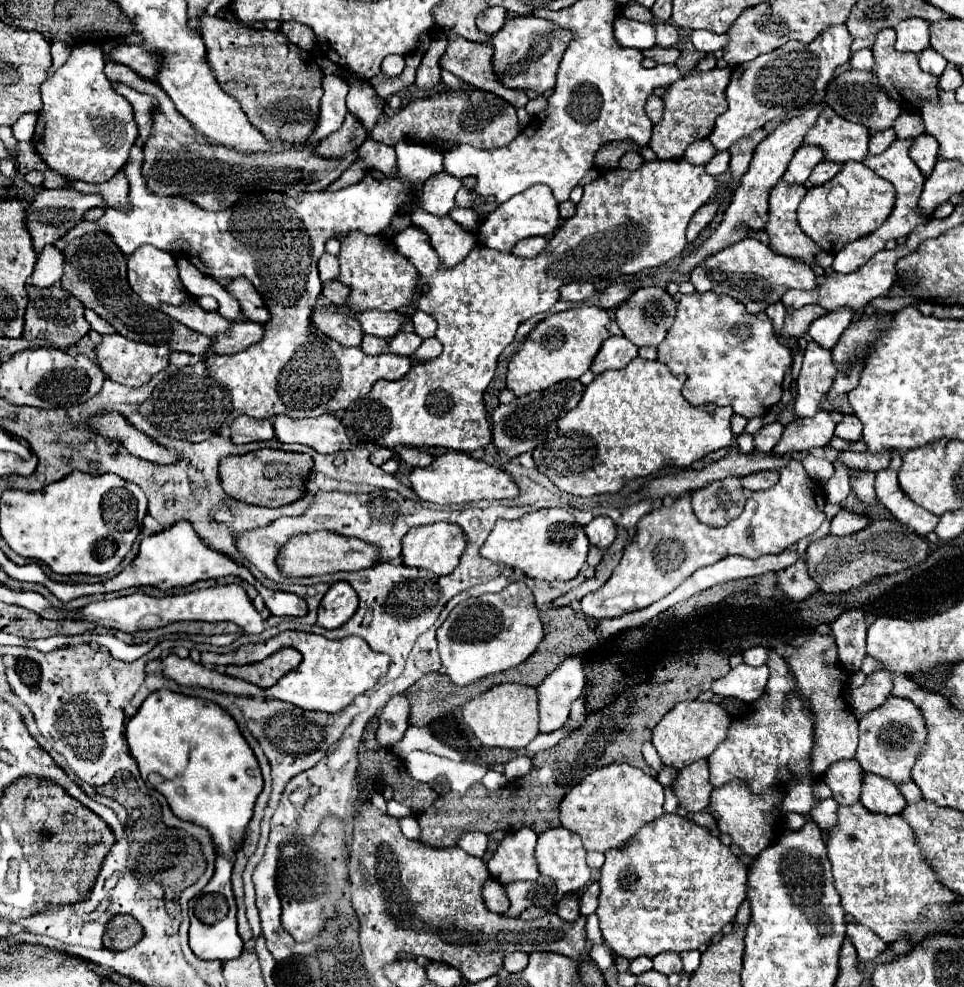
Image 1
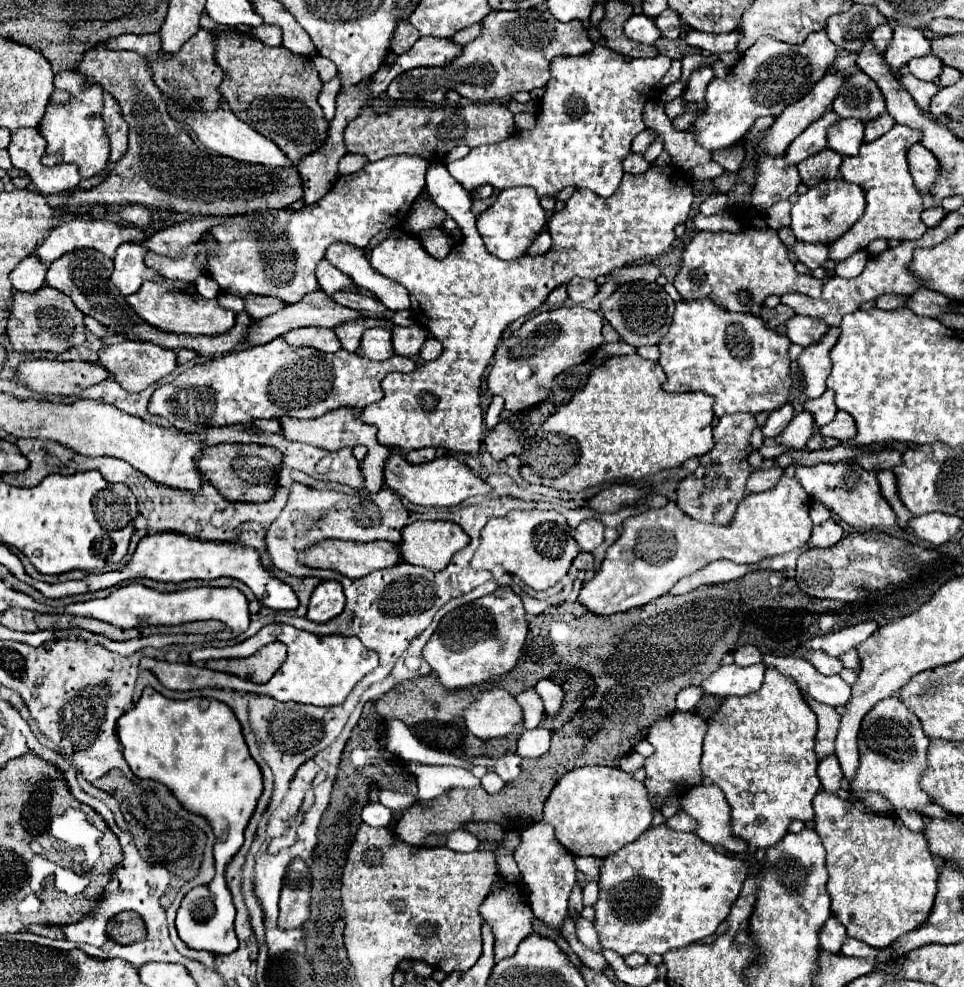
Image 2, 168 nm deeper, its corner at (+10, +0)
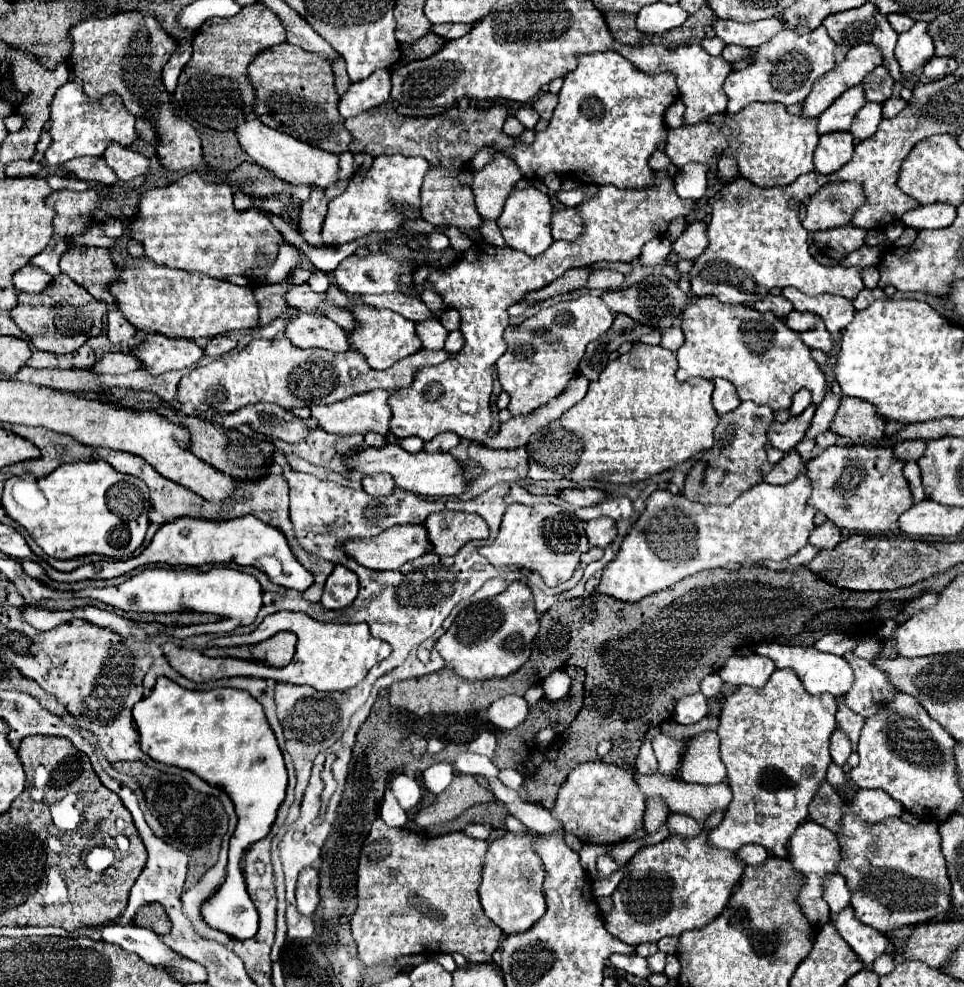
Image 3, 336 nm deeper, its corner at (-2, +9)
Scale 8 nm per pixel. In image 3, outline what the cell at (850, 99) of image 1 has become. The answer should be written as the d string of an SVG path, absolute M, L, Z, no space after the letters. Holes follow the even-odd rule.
M872 71L866 79L864 79L864 91L866 91L866 99L868 101L876 101L882 103L888 97L892 97L892 87L894 87L894 79L888 71Z

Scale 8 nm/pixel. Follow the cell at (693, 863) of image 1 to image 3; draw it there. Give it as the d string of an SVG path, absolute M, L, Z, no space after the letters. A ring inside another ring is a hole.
M668 837L658 845L644 847L630 859L628 869L630 871L626 879L612 895L614 913L604 917L604 925L616 939L634 947L646 941L656 943L662 937L682 935L684 931L708 925L708 921L716 919L728 905L728 897L732 895L732 889L744 871L740 865L736 865L736 861L732 861L732 853L724 853L722 849L708 849L708 845L704 845L704 837L696 837L696 841L680 841L678 837Z

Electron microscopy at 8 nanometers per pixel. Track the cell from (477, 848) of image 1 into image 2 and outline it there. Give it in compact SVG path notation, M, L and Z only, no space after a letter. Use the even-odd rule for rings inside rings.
M454 830L452 834L448 834L446 846L454 852L474 852L478 848L478 838L466 830Z

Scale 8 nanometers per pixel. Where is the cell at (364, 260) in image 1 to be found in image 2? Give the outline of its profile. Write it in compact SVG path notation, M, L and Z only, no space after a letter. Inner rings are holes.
M316 326L296 328L296 330L290 330L288 334L284 334L284 338L292 346L312 346L320 352L336 352L342 348L342 344L332 328L316 328Z

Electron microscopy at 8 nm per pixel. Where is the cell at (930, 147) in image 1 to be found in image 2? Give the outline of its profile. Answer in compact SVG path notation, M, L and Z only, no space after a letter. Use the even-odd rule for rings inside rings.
M914 144L908 150L908 164L910 164L910 174L914 178L918 192L926 196L928 188L934 184L938 176L938 160L922 144Z

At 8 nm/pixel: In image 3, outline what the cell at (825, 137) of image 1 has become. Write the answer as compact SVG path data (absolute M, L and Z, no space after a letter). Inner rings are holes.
M866 103L860 109L860 113L854 117L850 133L860 141L868 139L876 133L880 121L882 121L882 105L880 103Z

